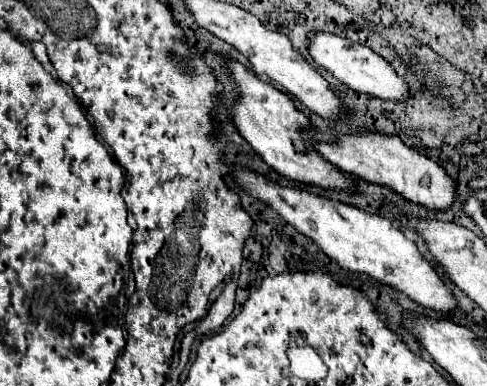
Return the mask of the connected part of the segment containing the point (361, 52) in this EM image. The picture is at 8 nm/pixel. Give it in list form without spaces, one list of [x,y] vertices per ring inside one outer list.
[[[313,32],[307,40],[307,52],[315,60],[317,66],[331,72],[339,82],[347,84],[355,92],[365,92],[365,94],[385,98],[385,100],[405,100],[409,94],[407,82],[403,82],[403,78],[395,74],[391,64],[385,62],[379,54],[375,54],[371,48],[363,44],[357,44],[335,34],[327,34],[327,32]]]

